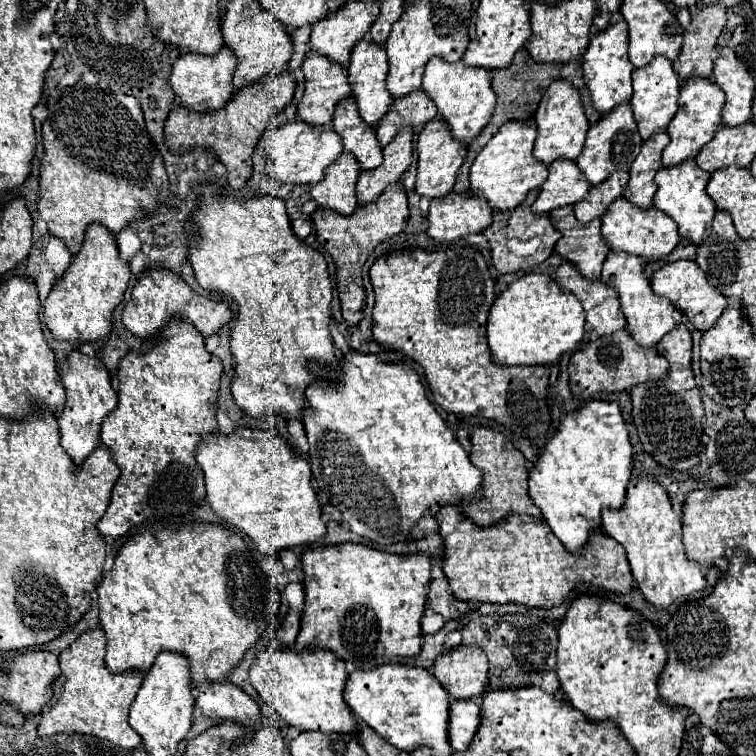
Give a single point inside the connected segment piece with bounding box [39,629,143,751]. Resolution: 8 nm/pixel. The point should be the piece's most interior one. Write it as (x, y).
(87, 699)

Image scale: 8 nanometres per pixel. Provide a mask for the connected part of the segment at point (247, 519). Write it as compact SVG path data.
M237 427L231 435L209 433L201 435L197 447L197 463L205 473L207 503L213 507L223 525L243 531L265 555L273 555L281 549L293 549L295 545L311 545L325 535L325 523L321 521L321 505L311 487L311 467L305 457L297 455L285 439L272 431L257 431Z

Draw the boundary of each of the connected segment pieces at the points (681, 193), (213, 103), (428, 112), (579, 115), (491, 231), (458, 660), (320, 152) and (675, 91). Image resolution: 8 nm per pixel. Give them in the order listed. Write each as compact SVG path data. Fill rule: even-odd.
M687 159L675 167L661 167L655 175L655 183L657 183L657 193L655 193L653 205L677 221L681 237L689 239L695 245L701 245L703 239L707 237L709 225L717 211L715 201L705 191L709 183L709 173L703 171L695 163L695 159Z
M223 47L217 55L185 53L185 55L179 55L179 59L173 63L169 83L183 107L193 111L215 111L215 109L221 109L233 95L231 77L235 67L237 67L237 57L229 47Z
M423 89L415 91L415 95L407 95L407 99L395 99L385 117L377 123L377 139L381 147L389 145L401 127L423 127L427 121L435 119L435 103L423 95Z
M555 81L551 83L551 87L547 87L539 103L539 109L535 113L535 121L537 121L537 139L535 139L533 153L539 161L551 165L559 157L573 159L573 161L579 157L585 143L585 135L589 131L589 121L585 117L581 95L579 91L575 91L575 87L571 87L571 83Z
M521 203L513 211L495 211L493 223L485 227L483 235L487 237L493 253L493 265L499 273L513 273L519 269L531 269L543 263L559 241L559 231L551 225L549 215L535 215L527 203Z
M457 645L435 659L433 675L453 699L477 699L487 687L487 657L477 645Z
M287 121L267 139L267 153L273 163L267 165L267 171L279 183L295 183L295 185L313 185L325 177L325 169L341 155L343 143L339 135L325 125L309 125L305 121Z
M657 55L647 67L633 69L631 107L643 139L649 139L655 131L667 129L669 121L677 111L677 99L679 99L679 75L673 71L673 63L667 57Z

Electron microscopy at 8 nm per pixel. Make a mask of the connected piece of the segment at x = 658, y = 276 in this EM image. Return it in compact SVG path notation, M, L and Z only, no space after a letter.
M673 261L663 265L653 273L651 287L657 295L667 297L679 311L689 315L689 321L699 331L707 331L727 307L727 299L707 281L707 275L703 275L701 267L695 261Z

